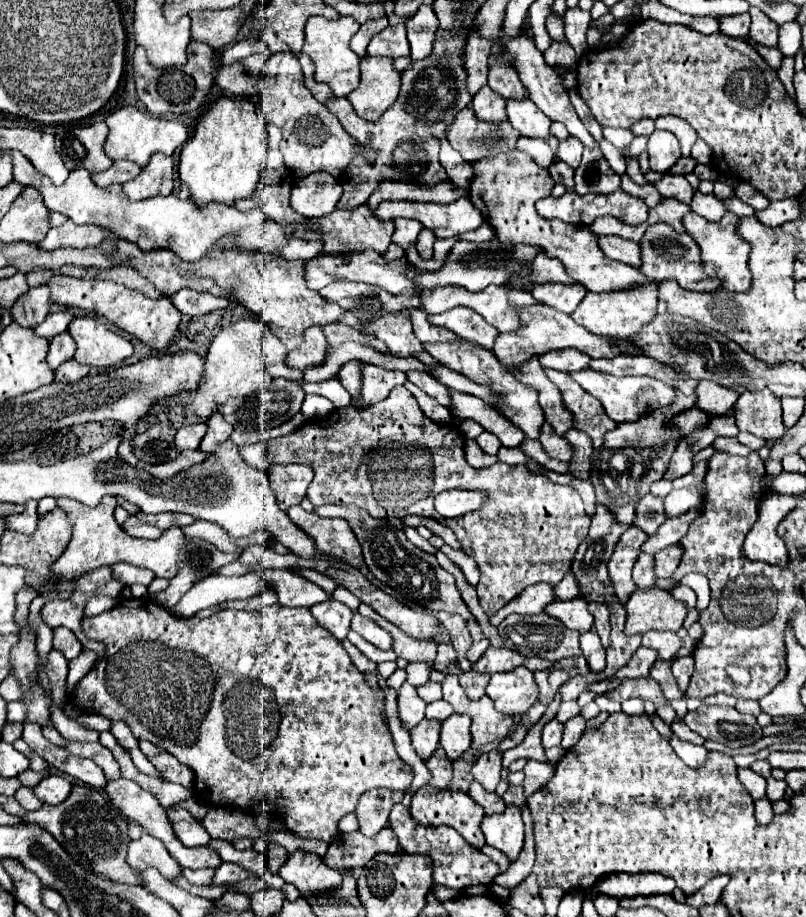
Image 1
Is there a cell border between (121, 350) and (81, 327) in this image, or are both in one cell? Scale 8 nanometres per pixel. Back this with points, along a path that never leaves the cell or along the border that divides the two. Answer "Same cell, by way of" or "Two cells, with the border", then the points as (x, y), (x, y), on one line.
Same cell, by way of (101, 339)

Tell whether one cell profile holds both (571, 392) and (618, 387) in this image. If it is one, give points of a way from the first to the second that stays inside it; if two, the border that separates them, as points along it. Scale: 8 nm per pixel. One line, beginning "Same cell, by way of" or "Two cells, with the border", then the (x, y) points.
Two cells, with the border (570, 373), (572, 380), (580, 384), (588, 394), (600, 400), (606, 414), (617, 424)

